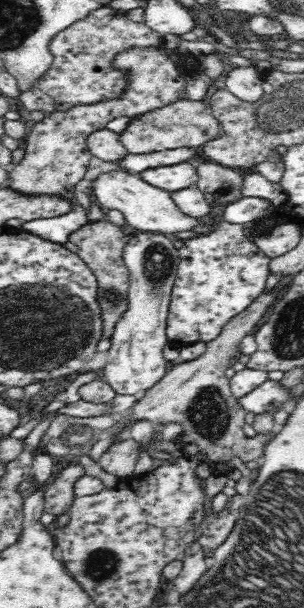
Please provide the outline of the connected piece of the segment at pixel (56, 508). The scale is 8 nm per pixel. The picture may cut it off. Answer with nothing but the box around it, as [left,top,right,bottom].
[44,464,84,516]

